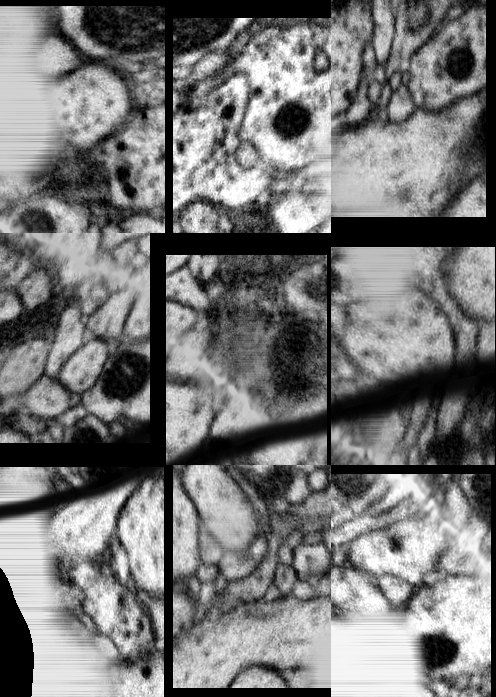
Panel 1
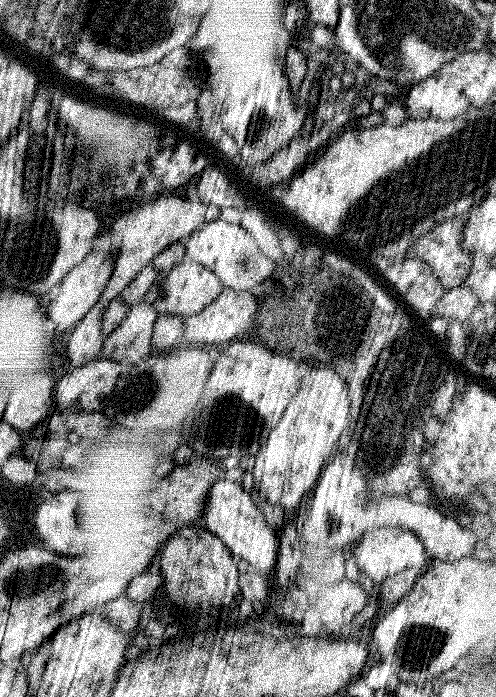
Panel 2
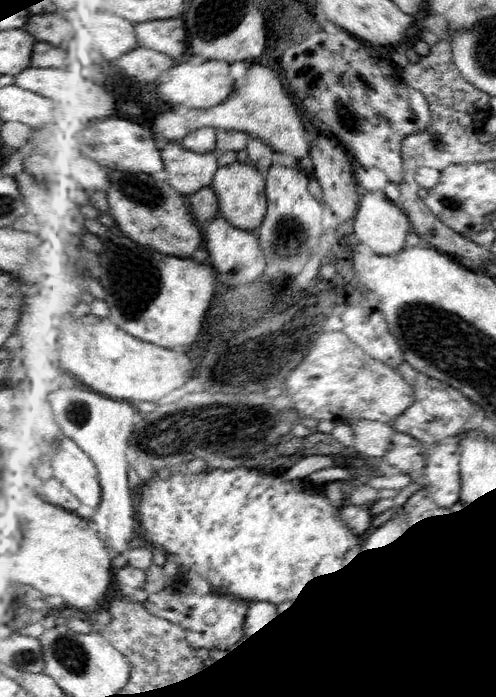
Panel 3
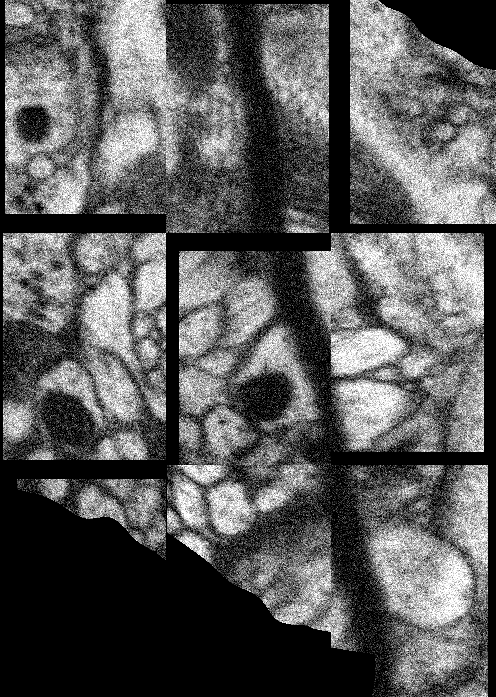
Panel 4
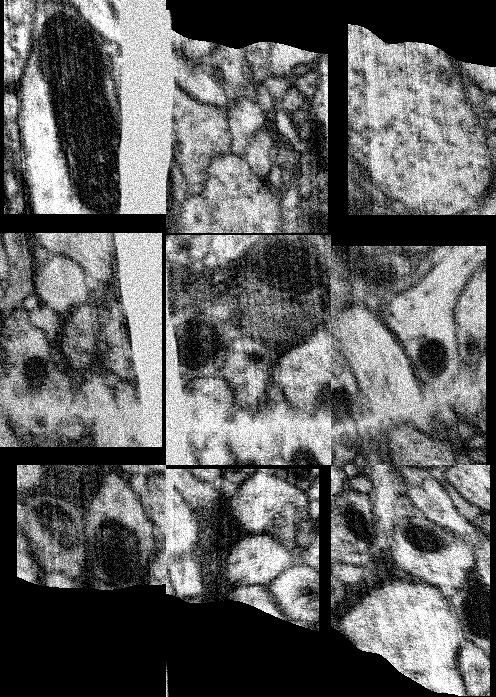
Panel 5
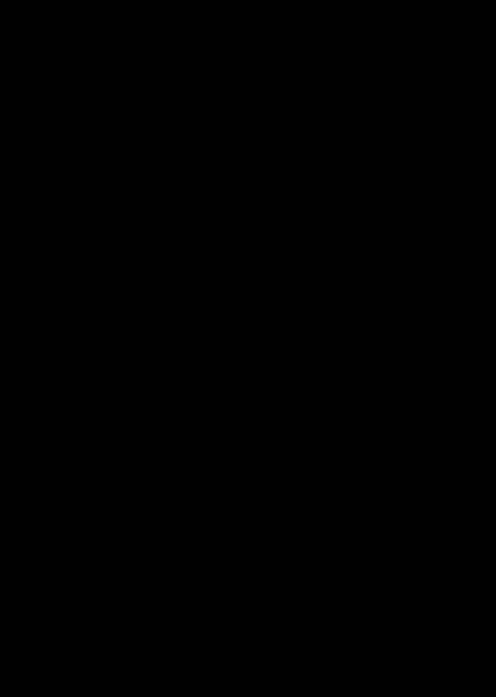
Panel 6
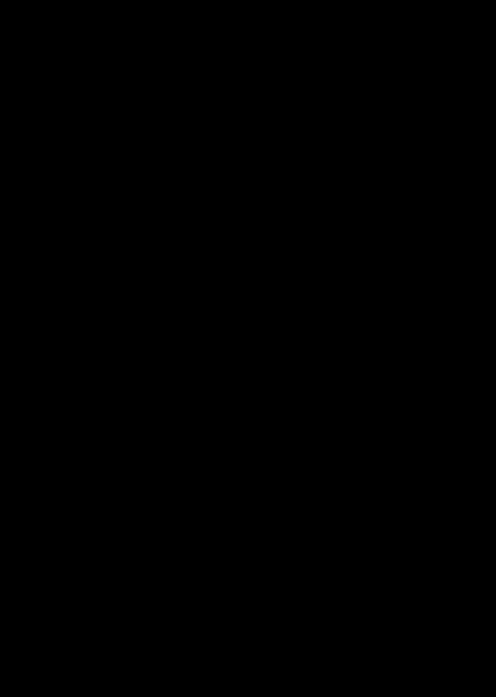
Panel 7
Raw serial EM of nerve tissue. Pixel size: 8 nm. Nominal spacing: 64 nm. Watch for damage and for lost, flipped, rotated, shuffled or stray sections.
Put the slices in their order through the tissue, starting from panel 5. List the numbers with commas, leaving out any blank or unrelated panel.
5, 3, 2, 4, 1

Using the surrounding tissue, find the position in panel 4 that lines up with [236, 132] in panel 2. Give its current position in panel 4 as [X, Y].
[29, 149]

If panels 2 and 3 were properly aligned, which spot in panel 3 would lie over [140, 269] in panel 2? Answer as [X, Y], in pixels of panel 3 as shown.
[241, 126]

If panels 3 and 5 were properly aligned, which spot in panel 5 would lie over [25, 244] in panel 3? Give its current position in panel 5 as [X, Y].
[414, 499]

